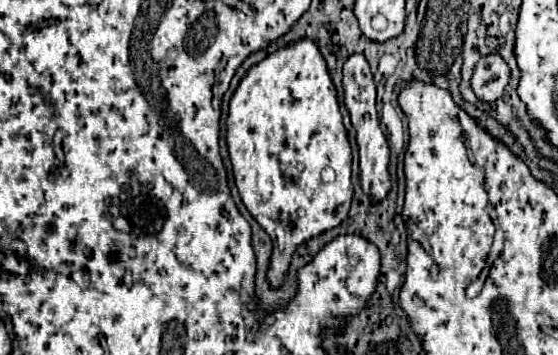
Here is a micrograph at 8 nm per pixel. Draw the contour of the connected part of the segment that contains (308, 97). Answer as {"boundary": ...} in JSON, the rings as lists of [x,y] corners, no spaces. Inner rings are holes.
{"boundary":[[[299,38],[271,54],[267,54],[261,62],[257,62],[255,66],[251,66],[247,70],[247,74],[241,78],[235,94],[231,96],[231,104],[229,104],[229,116],[227,116],[227,144],[229,144],[229,158],[231,158],[231,164],[233,164],[233,174],[235,174],[235,184],[239,188],[239,194],[241,194],[241,200],[245,204],[245,208],[249,210],[249,214],[265,228],[265,232],[271,236],[273,240],[273,252],[270,260],[269,270],[267,272],[267,279],[271,286],[279,286],[283,282],[283,276],[287,272],[287,266],[291,262],[295,248],[303,242],[307,242],[309,238],[313,236],[319,236],[323,234],[325,230],[331,230],[335,226],[339,226],[343,222],[343,218],[347,216],[349,212],[349,206],[351,206],[351,198],[353,198],[353,184],[351,184],[351,146],[349,146],[349,140],[347,140],[347,130],[343,126],[343,118],[341,118],[341,112],[339,112],[339,102],[337,102],[337,90],[335,90],[335,84],[329,76],[329,70],[327,70],[327,62],[319,50],[319,46],[311,40],[311,38]],[[323,168],[333,168],[337,178],[329,184],[325,184],[321,180],[321,172]]]}

